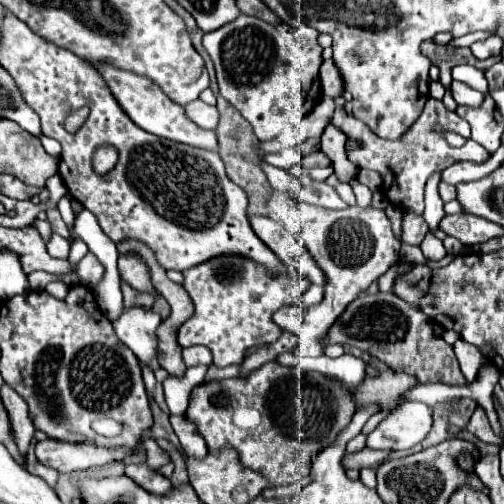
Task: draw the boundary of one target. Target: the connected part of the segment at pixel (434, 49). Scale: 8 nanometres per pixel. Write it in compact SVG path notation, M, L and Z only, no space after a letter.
M426 40L422 50L424 50L424 54L428 58L434 58L434 64L440 68L442 76L448 76L452 66L456 66L456 64L472 64L472 66L476 66L480 70L488 70L494 62L500 62L500 58L502 58L502 56L492 56L488 60L478 60L470 52L470 48L442 46L442 44L436 44L434 40Z

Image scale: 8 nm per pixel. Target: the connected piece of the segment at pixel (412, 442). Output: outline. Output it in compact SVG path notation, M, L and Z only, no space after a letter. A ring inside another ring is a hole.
M404 402L368 434L368 448L408 450L422 442L430 430L432 408L422 402Z

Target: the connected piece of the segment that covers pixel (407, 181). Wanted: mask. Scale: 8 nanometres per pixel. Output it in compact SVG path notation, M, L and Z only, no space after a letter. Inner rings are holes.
M428 98L422 116L396 142L390 142L390 140L384 140L384 138L376 136L370 128L364 126L364 122L346 114L344 108L338 108L330 120L332 120L334 126L338 126L342 132L346 132L346 136L356 136L358 142L360 142L360 146L356 150L348 152L348 158L358 168L372 168L374 170L374 168L382 168L382 164L384 164L384 168L390 168L398 186L402 188L400 206L406 208L406 210L416 210L416 214L422 214L422 210L424 210L424 184L426 184L428 176L432 174L432 170L442 170L442 168L448 168L448 166L460 161L473 161L480 164L480 162L486 162L490 158L490 152L470 138L468 122L464 122L456 112L446 110L444 104L436 98ZM442 132L460 134L460 136L466 138L466 144L460 146L460 148L454 148L444 140Z

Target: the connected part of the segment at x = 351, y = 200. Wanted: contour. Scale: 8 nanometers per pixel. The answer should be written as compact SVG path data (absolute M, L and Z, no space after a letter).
M332 174L326 182L328 182L336 192L338 192L338 196L340 196L348 206L356 206L356 198L354 194L348 190L348 184L346 184L346 182L340 182L334 174Z

